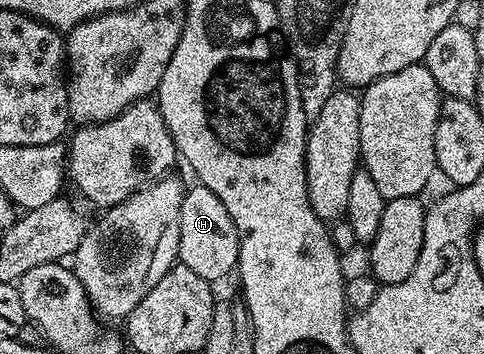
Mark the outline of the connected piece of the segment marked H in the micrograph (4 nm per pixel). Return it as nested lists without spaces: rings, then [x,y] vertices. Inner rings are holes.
[[[202,186],[188,187],[181,202],[181,234],[179,235],[178,263],[189,266],[193,274],[201,274],[208,282],[216,282],[222,276],[236,271],[239,263],[239,235],[229,210],[213,190]]]

